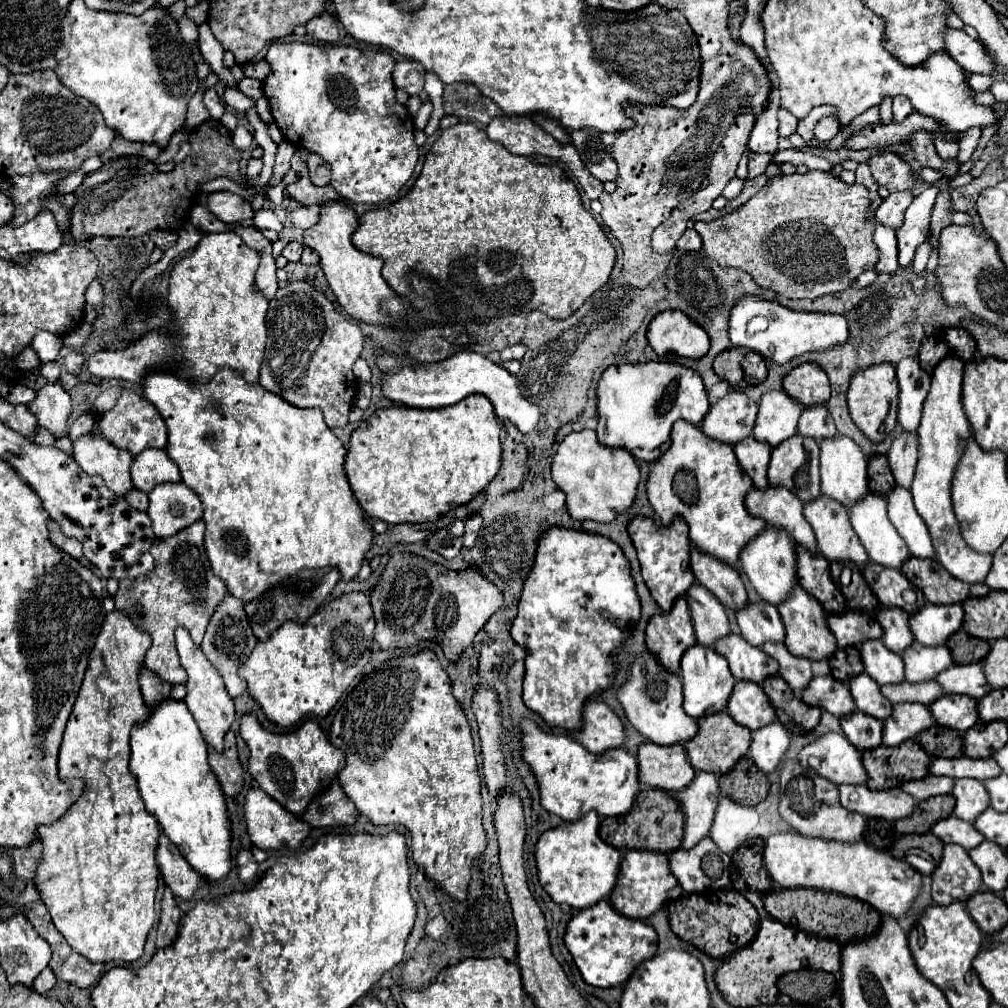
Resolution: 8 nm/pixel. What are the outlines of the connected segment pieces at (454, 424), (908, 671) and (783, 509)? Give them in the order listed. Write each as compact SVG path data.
M469 395L445 409L409 409L393 405L373 413L373 423L363 423L351 433L345 457L345 473L355 499L363 511L385 523L425 523L437 521L451 509L469 503L481 493L501 469L501 425L493 405L483 395Z
M913 641L905 653L901 653L905 661L905 679L909 683L917 681L929 681L937 673L945 671L953 665L953 657L949 653L949 647L925 647L919 641Z
M771 485L765 491L751 487L745 497L745 505L749 513L763 517L767 523L775 527L783 527L797 545L803 545L811 553L817 553L817 541L813 537L813 529L809 529L809 523L805 521L803 515L803 503L797 501L795 493Z

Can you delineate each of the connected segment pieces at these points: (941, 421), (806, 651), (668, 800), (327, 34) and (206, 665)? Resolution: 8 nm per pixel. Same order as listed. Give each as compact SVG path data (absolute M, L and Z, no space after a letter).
M945 357L933 371L933 383L923 405L923 417L919 425L919 463L915 479L911 483L911 493L915 499L915 509L929 529L935 549L935 559L953 577L965 583L981 583L985 581L991 569L991 557L979 555L965 545L959 533L959 523L951 507L953 471L957 461L961 459L965 441L969 439L971 433L961 403L961 385L963 385L963 361L959 357Z
M797 585L797 589L793 589L793 597L789 597L789 601L785 601L785 605L781 605L779 615L785 623L785 633L787 633L785 645L793 655L807 657L807 659L829 659L833 655L833 651L837 649L835 637L827 625L825 609L821 609L821 603L813 601L813 597L809 597L809 593L805 593L805 589L801 589L801 585Z
M647 789L637 795L629 813L603 819L599 825L599 833L609 845L613 845L617 849L645 849L645 851L671 853L681 847L683 811L681 811L679 803L667 791Z
M323 13L313 17L307 23L307 35L313 37L315 41L325 41L325 43L337 43L339 41L339 27L333 15Z
M181 627L181 629L175 631L175 637L177 637L177 651L179 651L179 657L181 657L181 665L183 665L183 669L189 675L185 703L189 707L189 711L193 713L193 717L195 717L195 721L197 721L197 725L199 725L205 741L207 741L207 745L213 747L215 751L223 751L225 733L231 729L231 725L235 721L233 699L229 697L229 693L227 693L225 685L223 685L223 679L219 677L219 671L207 661L203 651L199 647L195 647L195 643L189 637L189 633Z

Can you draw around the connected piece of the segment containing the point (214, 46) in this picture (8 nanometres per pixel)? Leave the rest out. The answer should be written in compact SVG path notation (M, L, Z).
M203 23L203 25L199 27L199 49L201 49L203 59L211 65L213 73L217 73L219 79L221 79L227 87L233 87L233 89L235 89L235 87L237 87L237 81L233 79L233 75L229 73L229 69L223 67L223 47L221 47L221 43L213 37L213 33L211 33L211 29L209 29L207 23Z

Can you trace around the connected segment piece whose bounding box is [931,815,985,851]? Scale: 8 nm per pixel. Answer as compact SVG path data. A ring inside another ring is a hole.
M947 817L941 819L933 825L931 829L933 835L937 835L943 843L957 843L961 847L965 847L967 851L977 847L985 837L973 827L973 823L965 823L959 817Z

